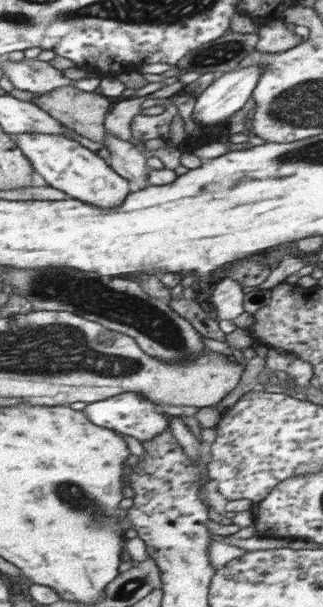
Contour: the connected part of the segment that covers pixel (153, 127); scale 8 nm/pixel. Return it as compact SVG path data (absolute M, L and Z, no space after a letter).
M172 98L145 100L141 106L142 110L152 108L153 106L163 106L164 112L156 114L156 116L148 116L148 114L138 114L131 121L131 133L134 138L146 141L152 138L160 138L162 134L168 134L170 130L170 120L176 114L176 108L170 104Z

